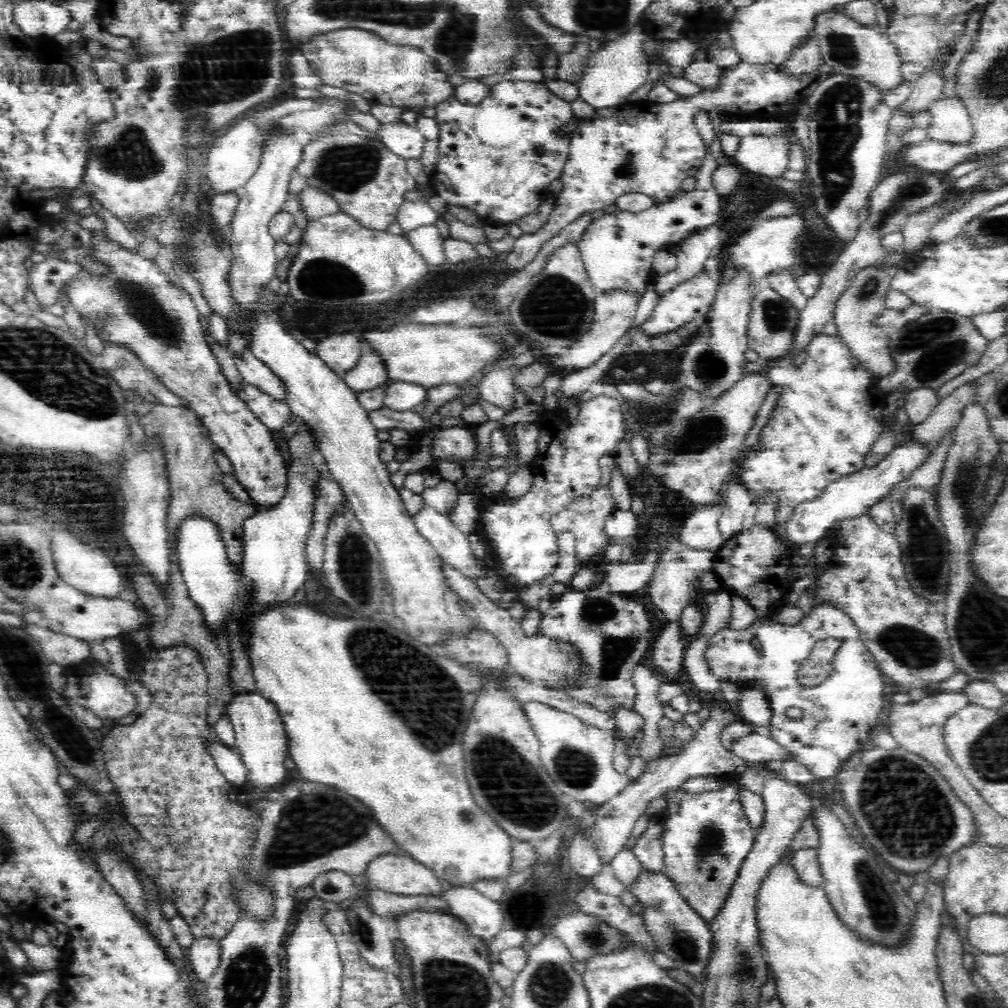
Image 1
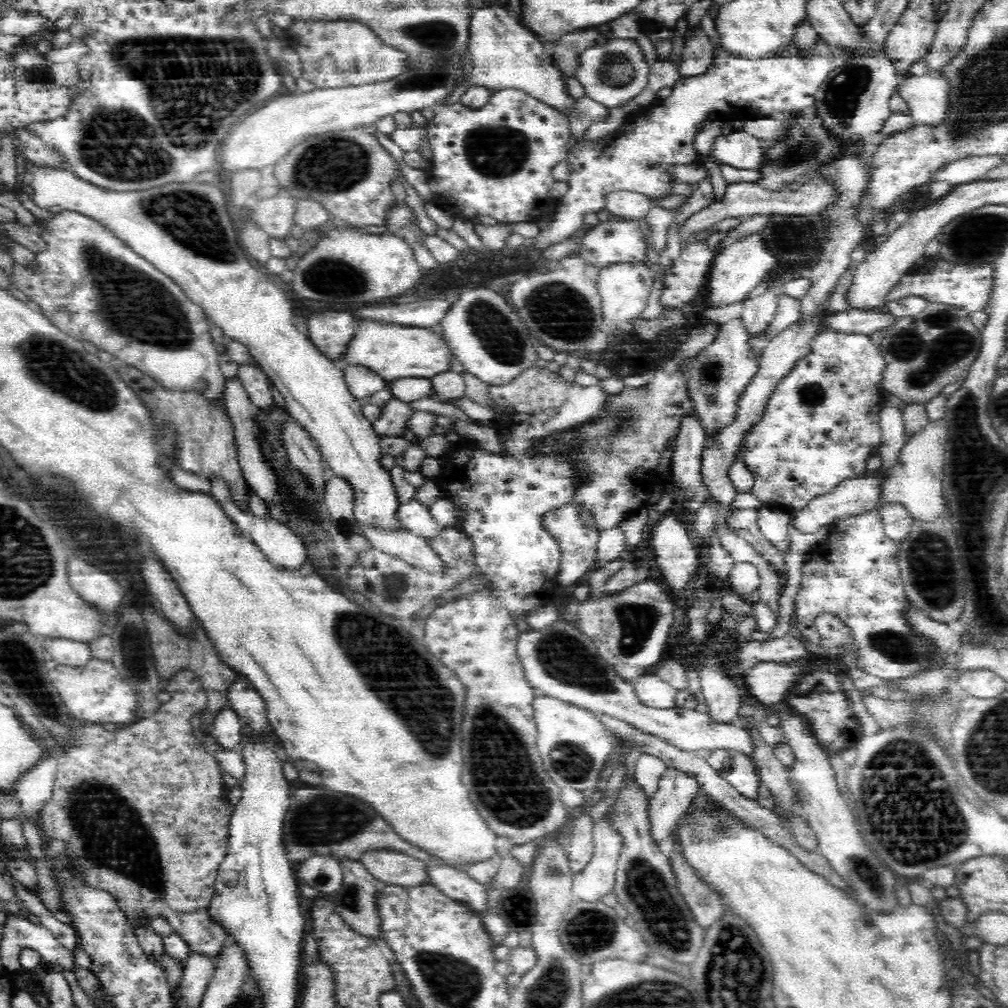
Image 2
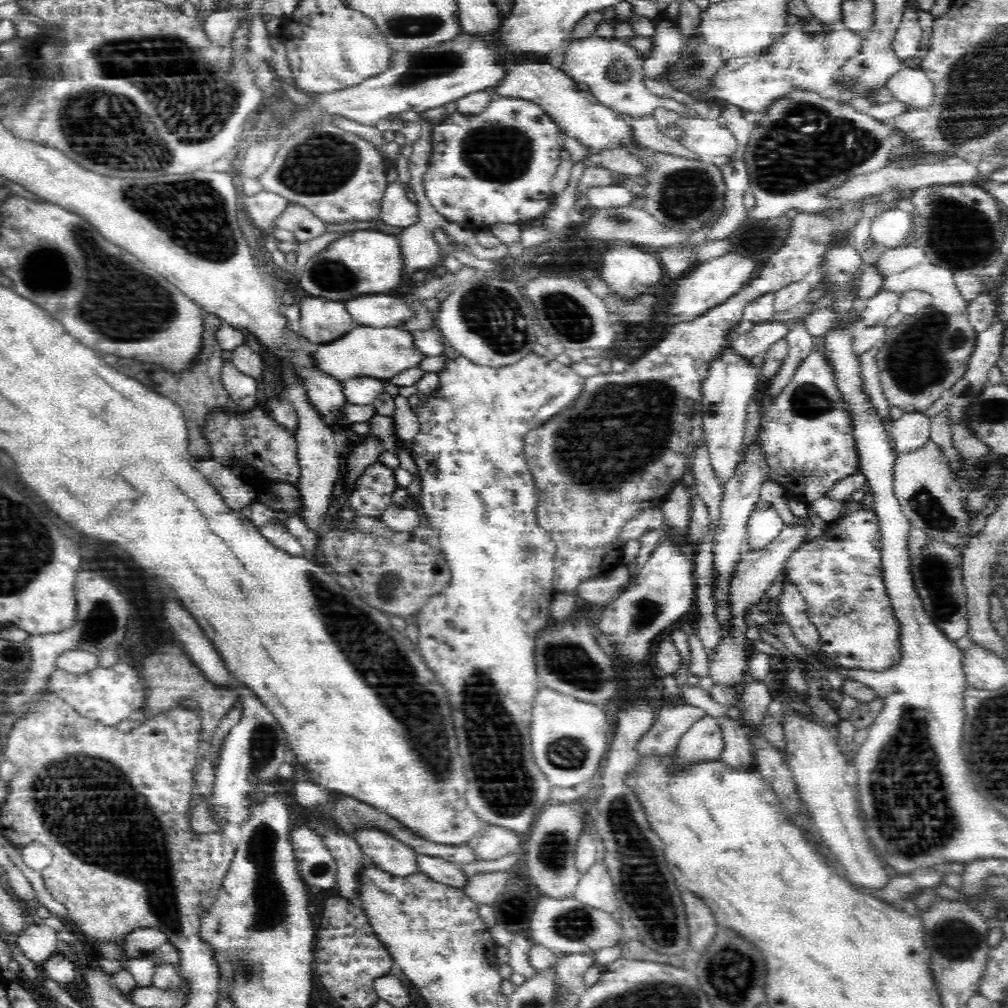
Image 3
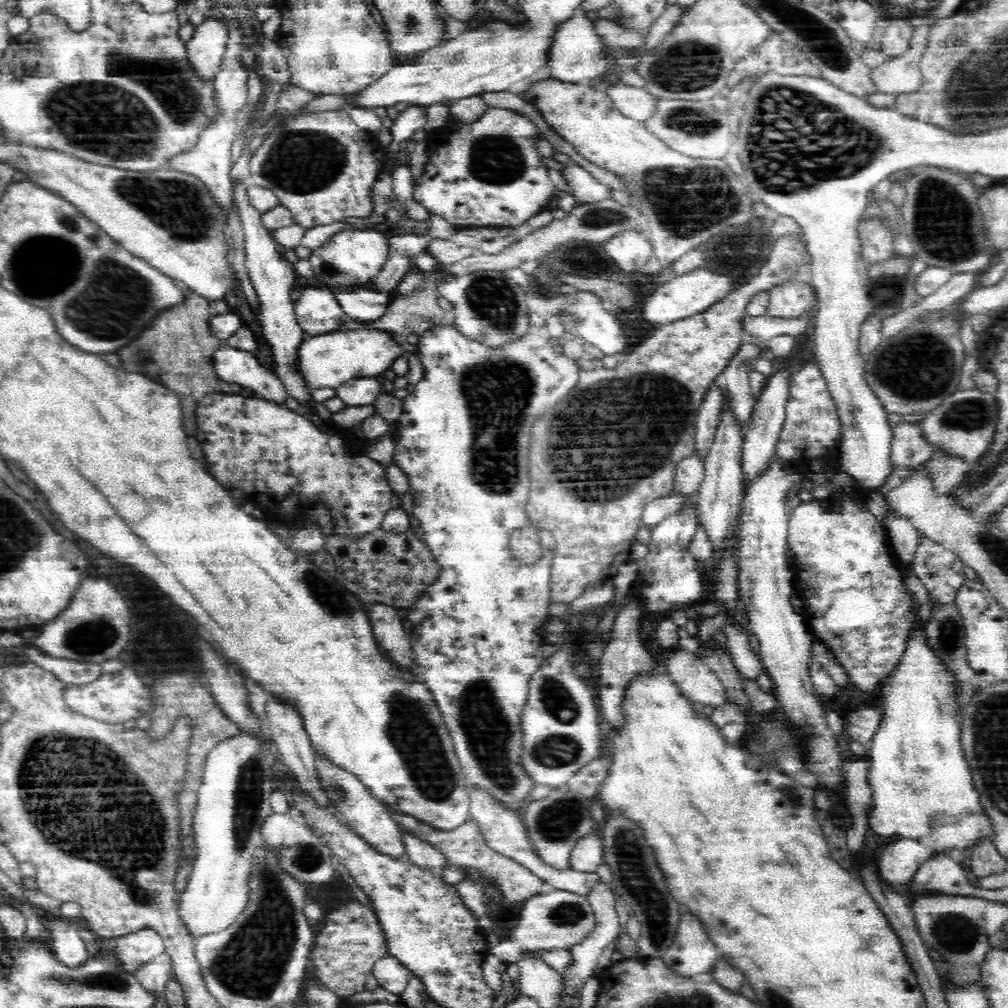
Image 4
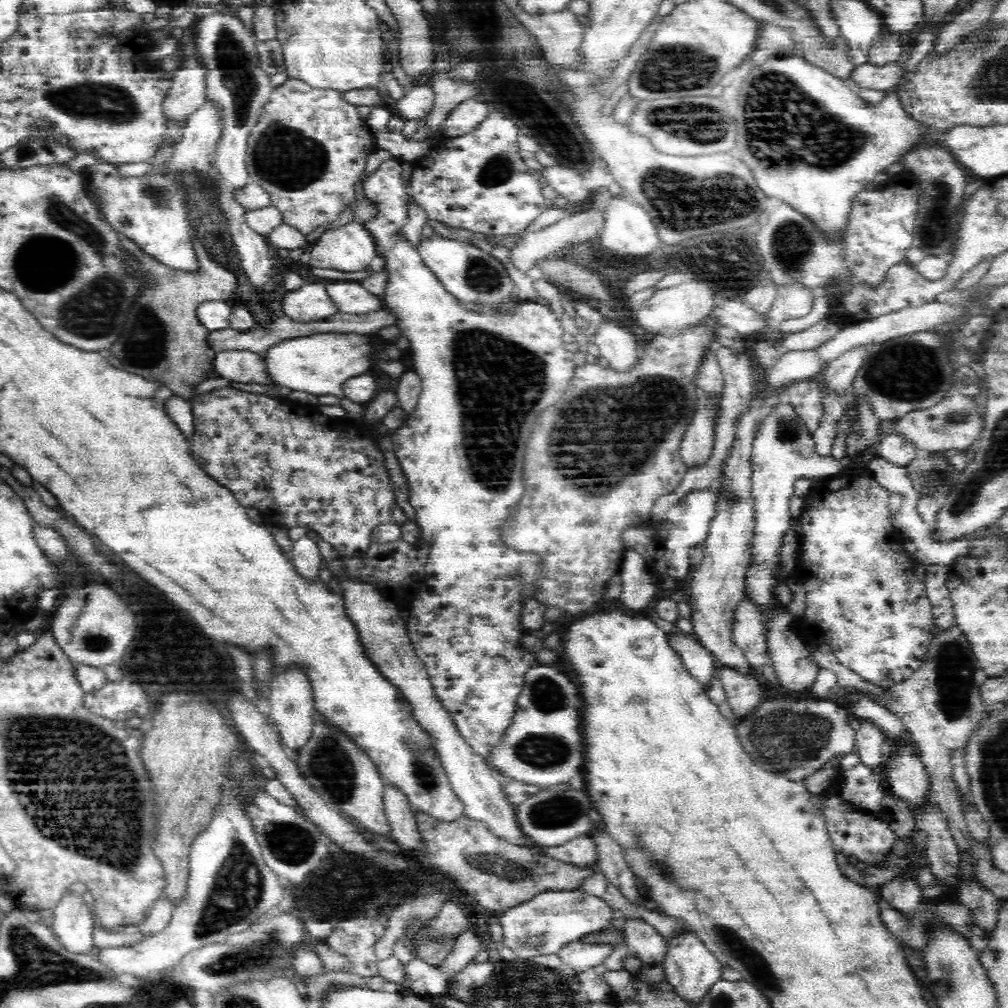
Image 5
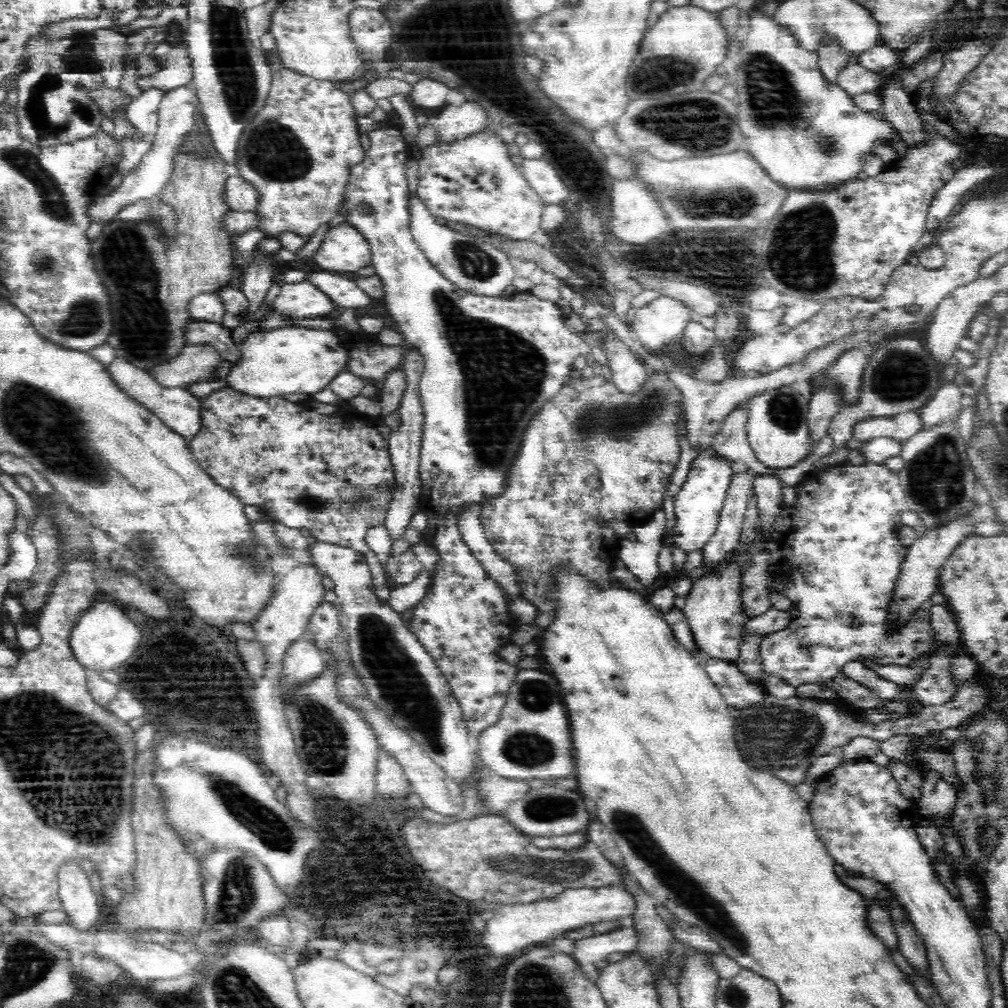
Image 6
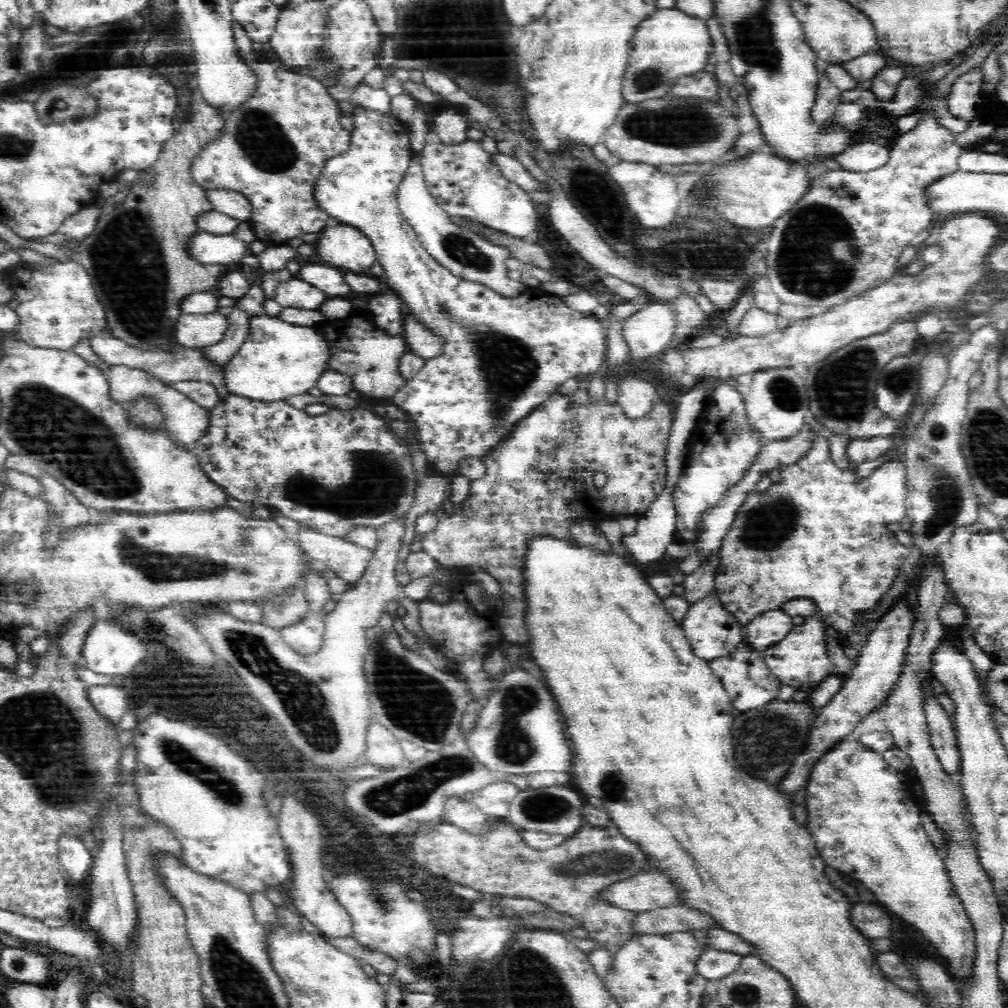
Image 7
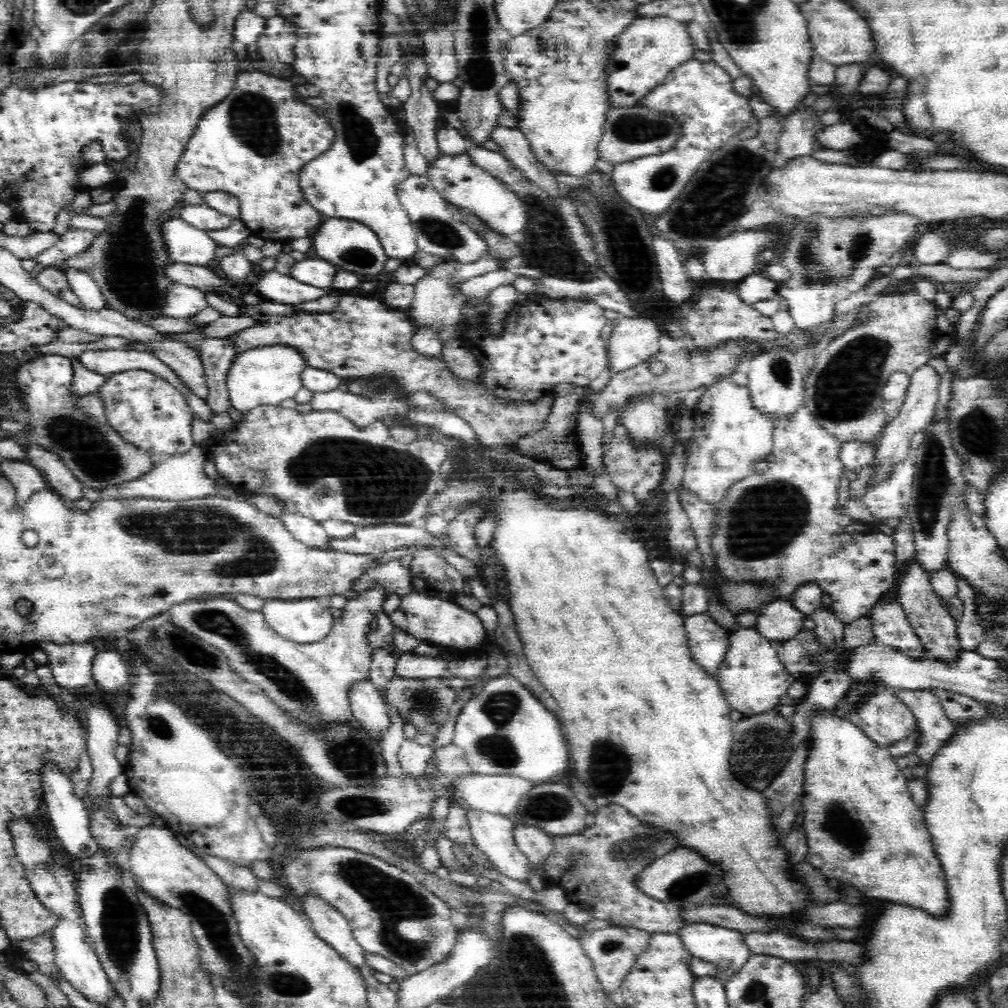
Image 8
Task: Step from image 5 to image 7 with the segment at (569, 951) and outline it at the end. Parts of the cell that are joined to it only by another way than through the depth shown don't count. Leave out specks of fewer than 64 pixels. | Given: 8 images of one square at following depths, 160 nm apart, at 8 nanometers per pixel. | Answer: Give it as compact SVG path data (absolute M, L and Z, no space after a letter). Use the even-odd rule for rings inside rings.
M670 906L638 914L632 922L634 936L717 928L712 920L686 907Z

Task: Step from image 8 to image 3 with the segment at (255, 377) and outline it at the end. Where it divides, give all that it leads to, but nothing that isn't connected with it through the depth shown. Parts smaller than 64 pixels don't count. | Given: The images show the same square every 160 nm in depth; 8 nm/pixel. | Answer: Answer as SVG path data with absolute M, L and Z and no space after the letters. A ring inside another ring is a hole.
M360 326L354 328L351 333L346 333L339 341L331 343L320 345L316 355L319 356L320 367L342 381L354 376L374 376L388 380L403 370L421 368L424 360L430 358L420 351L414 332L403 327Z

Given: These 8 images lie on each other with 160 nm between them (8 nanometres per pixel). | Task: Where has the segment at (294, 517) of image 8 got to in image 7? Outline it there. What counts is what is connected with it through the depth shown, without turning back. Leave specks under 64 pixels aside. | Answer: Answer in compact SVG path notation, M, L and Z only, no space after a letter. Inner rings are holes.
M306 526L296 540L310 560L337 573L347 588L354 588L362 580L374 554L374 549L358 546L342 537L329 537Z

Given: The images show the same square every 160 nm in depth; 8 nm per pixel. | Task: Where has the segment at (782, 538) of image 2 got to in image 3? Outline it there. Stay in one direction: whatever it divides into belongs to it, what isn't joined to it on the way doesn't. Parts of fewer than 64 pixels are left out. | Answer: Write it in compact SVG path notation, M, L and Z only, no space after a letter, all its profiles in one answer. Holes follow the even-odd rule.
M763 508L760 511L754 511L747 524L749 546L752 549L766 546L780 534L784 523L774 508Z

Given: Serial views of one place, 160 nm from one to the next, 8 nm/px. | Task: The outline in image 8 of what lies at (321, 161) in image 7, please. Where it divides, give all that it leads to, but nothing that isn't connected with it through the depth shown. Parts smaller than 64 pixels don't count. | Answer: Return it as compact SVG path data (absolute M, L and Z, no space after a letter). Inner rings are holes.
M242 70L236 76L230 95L214 106L198 122L187 149L180 157L176 176L188 188L202 193L224 191L240 199L241 220L258 238L265 241L286 242L308 236L312 228L319 227L326 218L305 197L299 185L299 174L312 159L327 151L334 144L336 130L326 118L316 114L316 108L298 100L294 84L262 72Z

